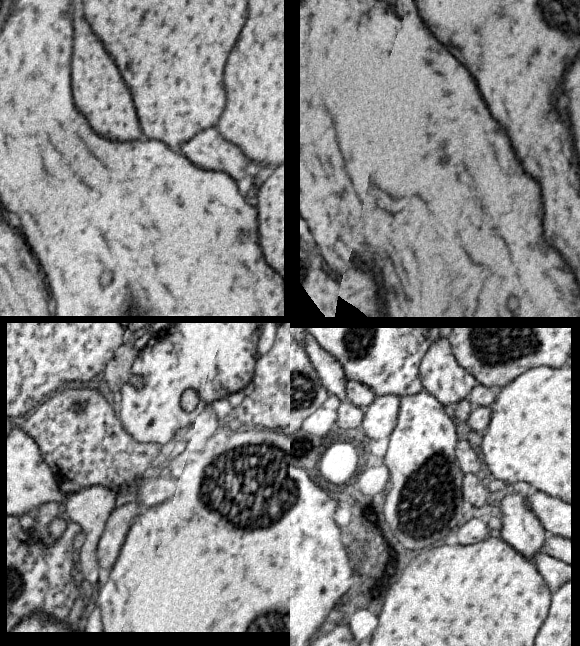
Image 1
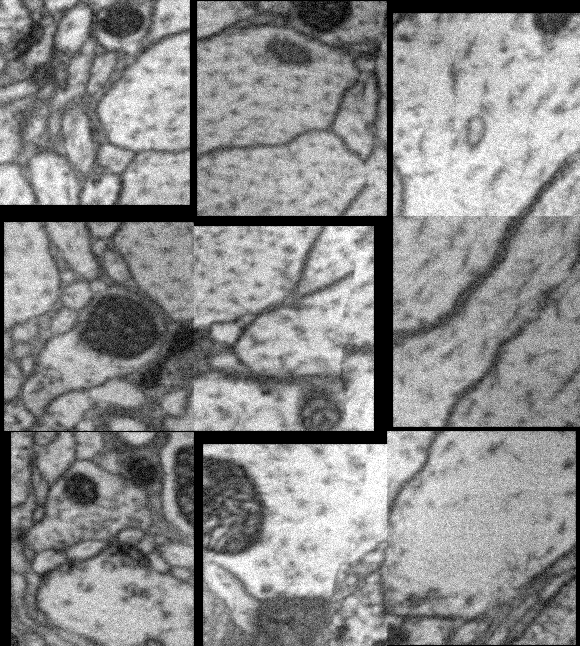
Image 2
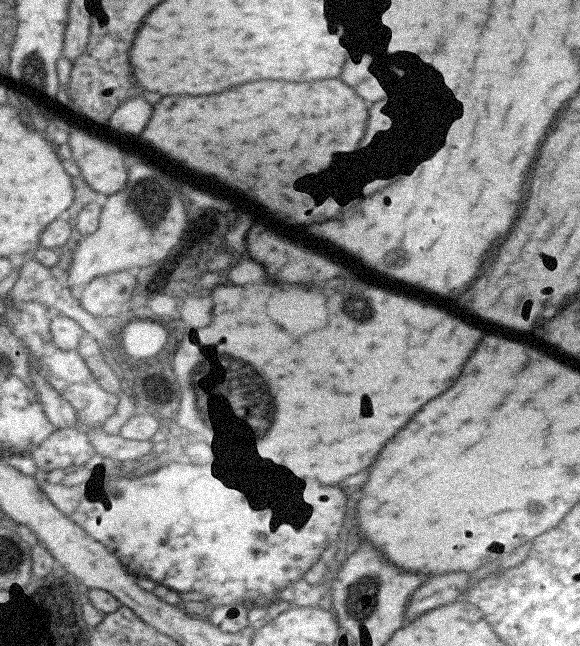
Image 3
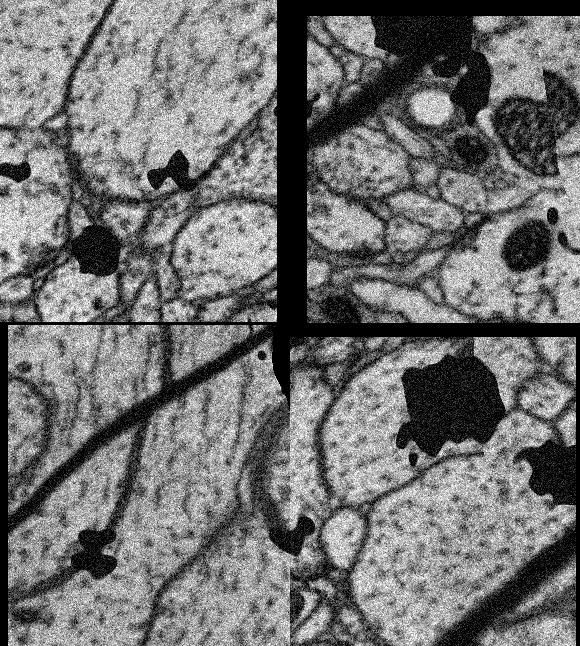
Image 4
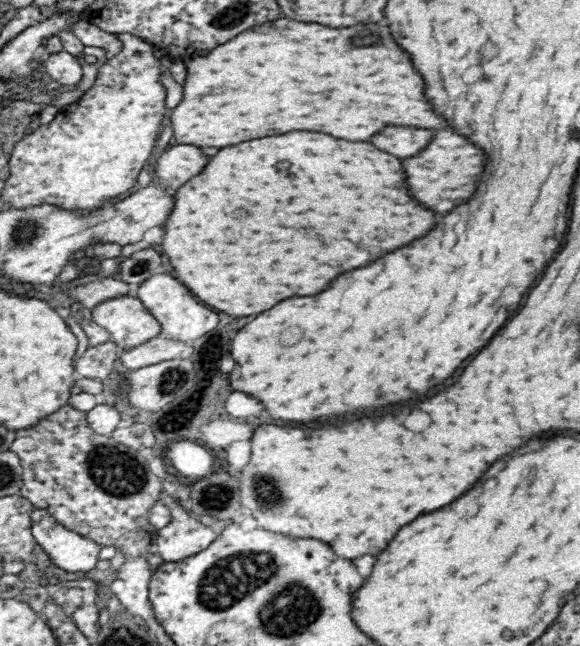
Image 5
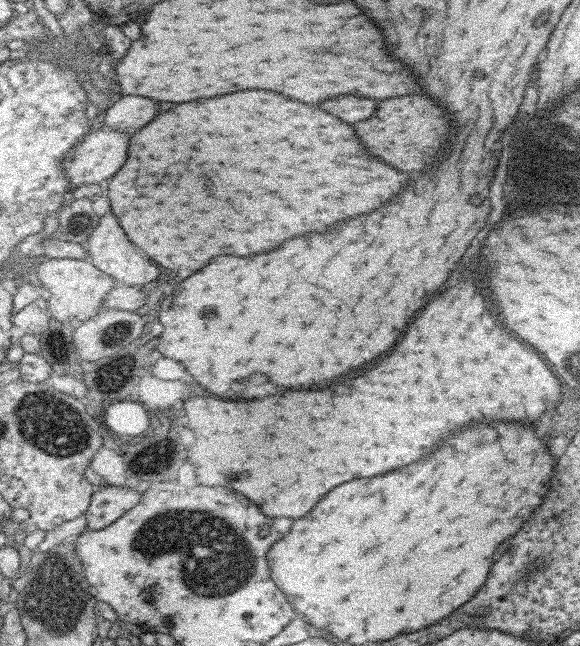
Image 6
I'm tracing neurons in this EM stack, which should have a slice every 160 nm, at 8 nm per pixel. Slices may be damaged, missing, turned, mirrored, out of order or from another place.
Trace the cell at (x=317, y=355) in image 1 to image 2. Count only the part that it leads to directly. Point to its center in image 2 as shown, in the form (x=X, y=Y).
(x=53, y=459)

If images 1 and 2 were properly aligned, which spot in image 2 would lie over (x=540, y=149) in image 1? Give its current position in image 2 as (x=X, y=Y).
(x=479, y=312)

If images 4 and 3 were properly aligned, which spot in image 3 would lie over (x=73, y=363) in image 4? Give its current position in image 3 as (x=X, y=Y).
(x=475, y=103)

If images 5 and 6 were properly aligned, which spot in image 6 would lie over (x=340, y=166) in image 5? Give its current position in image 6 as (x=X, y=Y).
(x=275, y=126)

